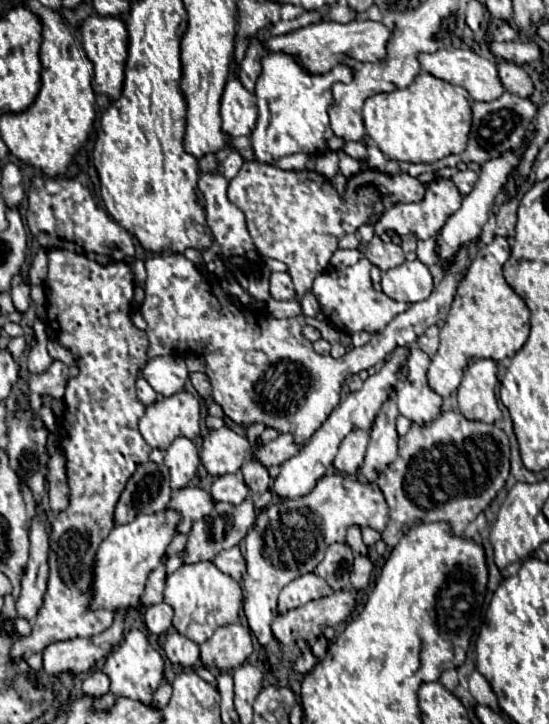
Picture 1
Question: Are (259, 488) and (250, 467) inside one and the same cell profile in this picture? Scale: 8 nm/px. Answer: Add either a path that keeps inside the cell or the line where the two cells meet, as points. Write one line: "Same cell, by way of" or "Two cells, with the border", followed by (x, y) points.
Same cell, by way of (252, 479)

